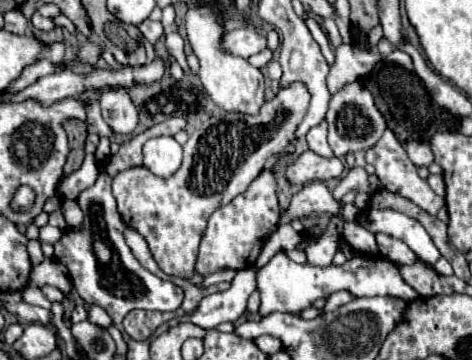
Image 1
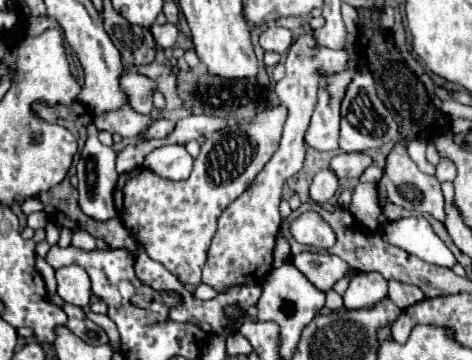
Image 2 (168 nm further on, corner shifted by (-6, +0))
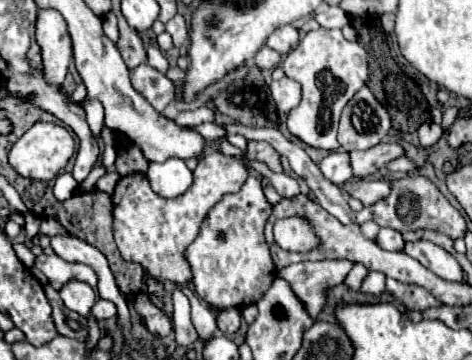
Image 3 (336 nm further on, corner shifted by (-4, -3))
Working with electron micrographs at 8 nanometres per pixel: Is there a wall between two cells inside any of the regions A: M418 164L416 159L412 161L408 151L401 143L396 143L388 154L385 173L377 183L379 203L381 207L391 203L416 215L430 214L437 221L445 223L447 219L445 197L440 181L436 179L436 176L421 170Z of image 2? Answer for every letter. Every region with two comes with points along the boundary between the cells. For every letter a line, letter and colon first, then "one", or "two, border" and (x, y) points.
A: one

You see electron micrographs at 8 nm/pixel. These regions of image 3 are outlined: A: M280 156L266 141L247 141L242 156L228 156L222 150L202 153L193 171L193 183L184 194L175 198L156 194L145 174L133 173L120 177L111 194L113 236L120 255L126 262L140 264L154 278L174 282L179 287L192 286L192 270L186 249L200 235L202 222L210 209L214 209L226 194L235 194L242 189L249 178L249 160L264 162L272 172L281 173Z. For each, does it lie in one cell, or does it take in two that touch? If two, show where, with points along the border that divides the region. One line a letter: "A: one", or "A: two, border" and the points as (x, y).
A: one

